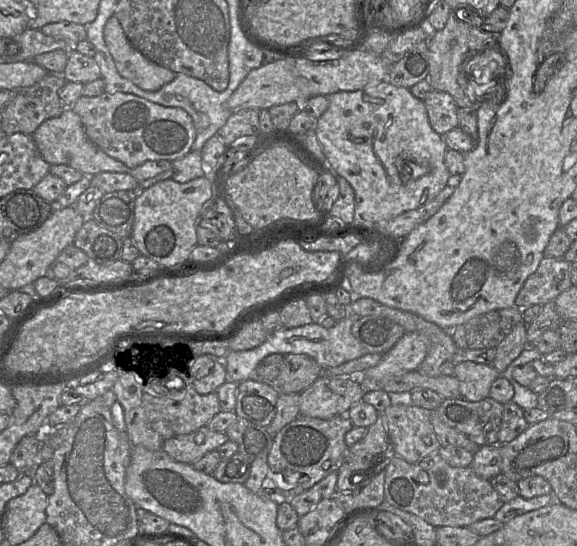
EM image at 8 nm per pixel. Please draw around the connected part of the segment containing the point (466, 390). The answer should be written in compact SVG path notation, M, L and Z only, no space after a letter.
M467 361L455 365L454 376L460 382L461 398L480 401L489 397L491 385L500 374L492 365Z

